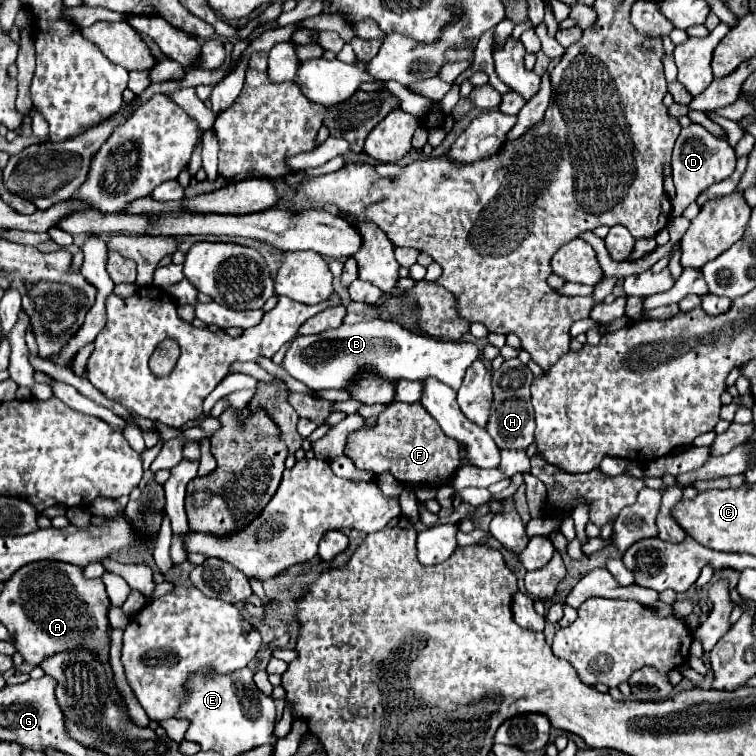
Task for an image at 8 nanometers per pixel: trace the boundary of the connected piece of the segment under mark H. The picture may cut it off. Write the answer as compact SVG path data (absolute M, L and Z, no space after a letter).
M519 358L505 360L499 370L493 372L493 406L489 416L489 434L497 442L497 446L503 448L527 448L533 442L535 432L535 420L533 420L533 408L531 408L531 392L529 386L533 382L531 370L519 362Z

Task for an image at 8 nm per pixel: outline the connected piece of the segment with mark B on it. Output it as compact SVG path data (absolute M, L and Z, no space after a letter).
M371 318L369 322L341 324L339 328L329 328L313 336L297 336L285 354L283 368L311 390L347 390L357 376L367 372L373 372L387 382L433 376L457 390L463 382L465 370L473 360L477 360L477 356L479 350L473 342L425 338L399 326L397 322Z

